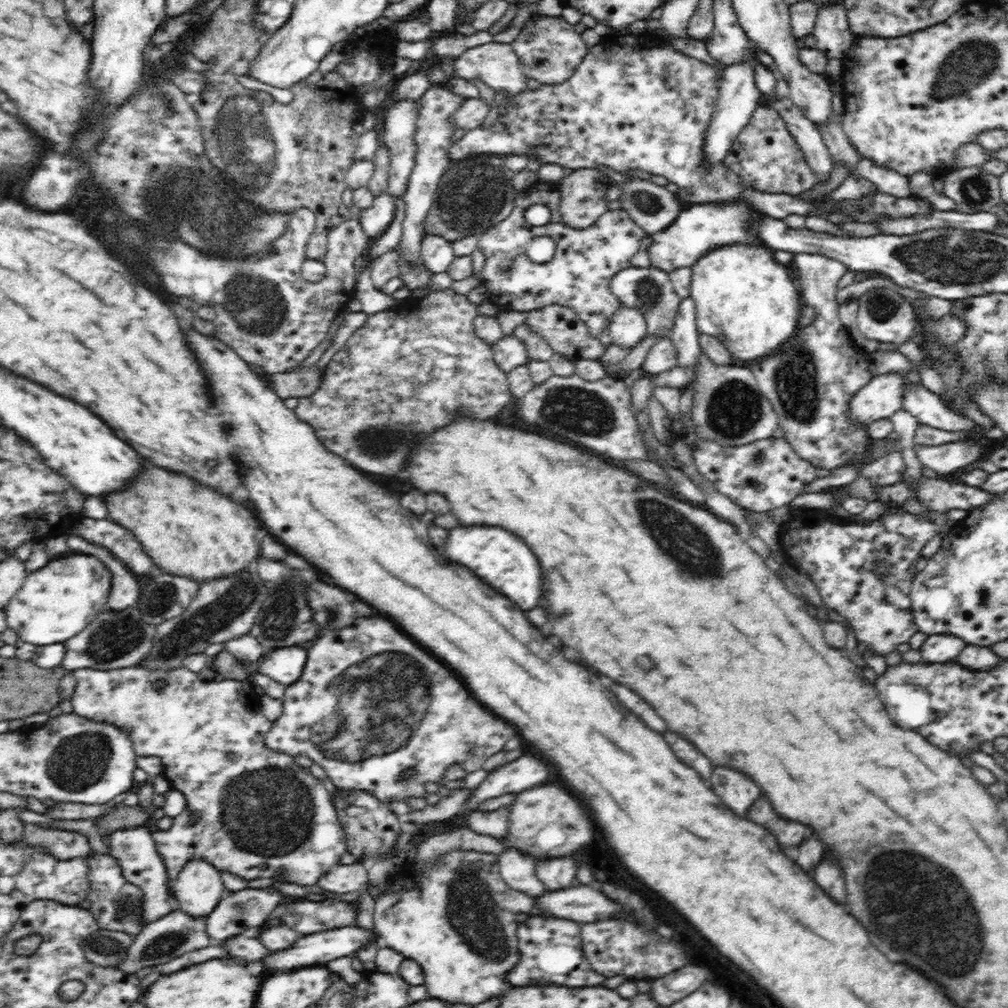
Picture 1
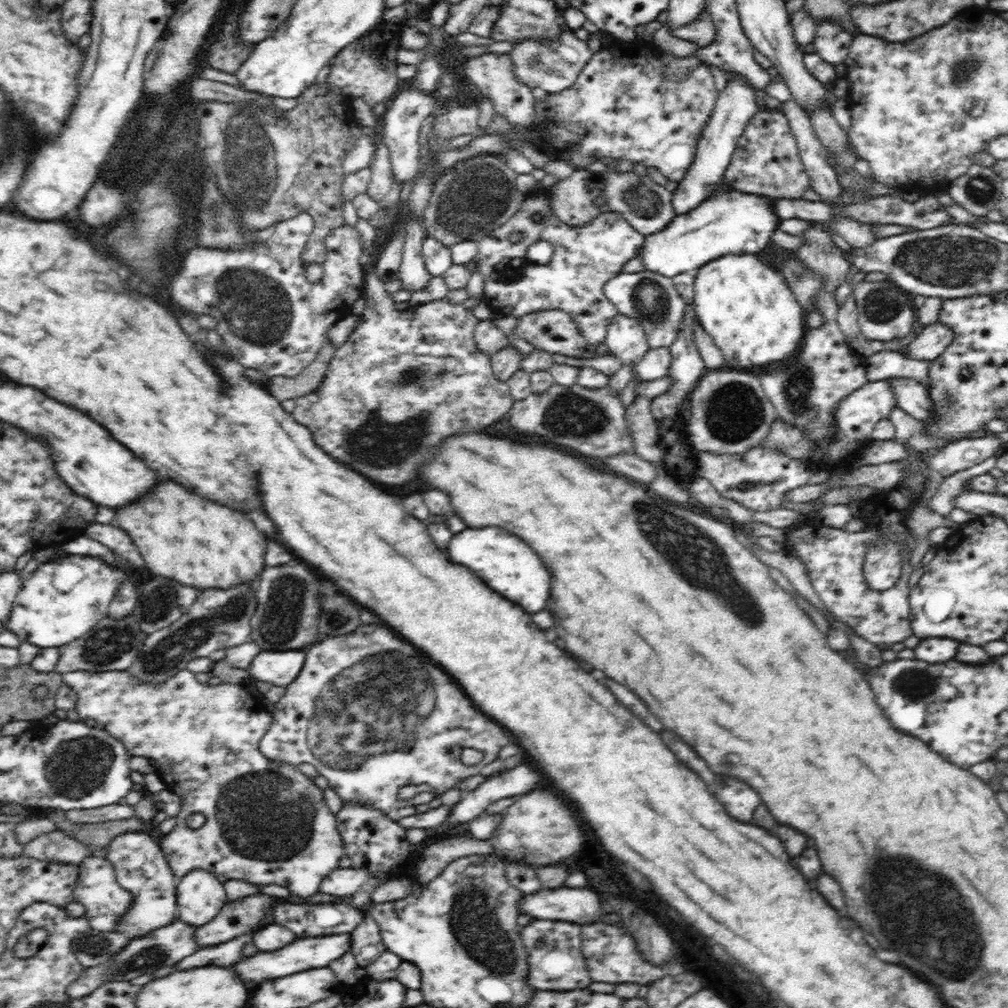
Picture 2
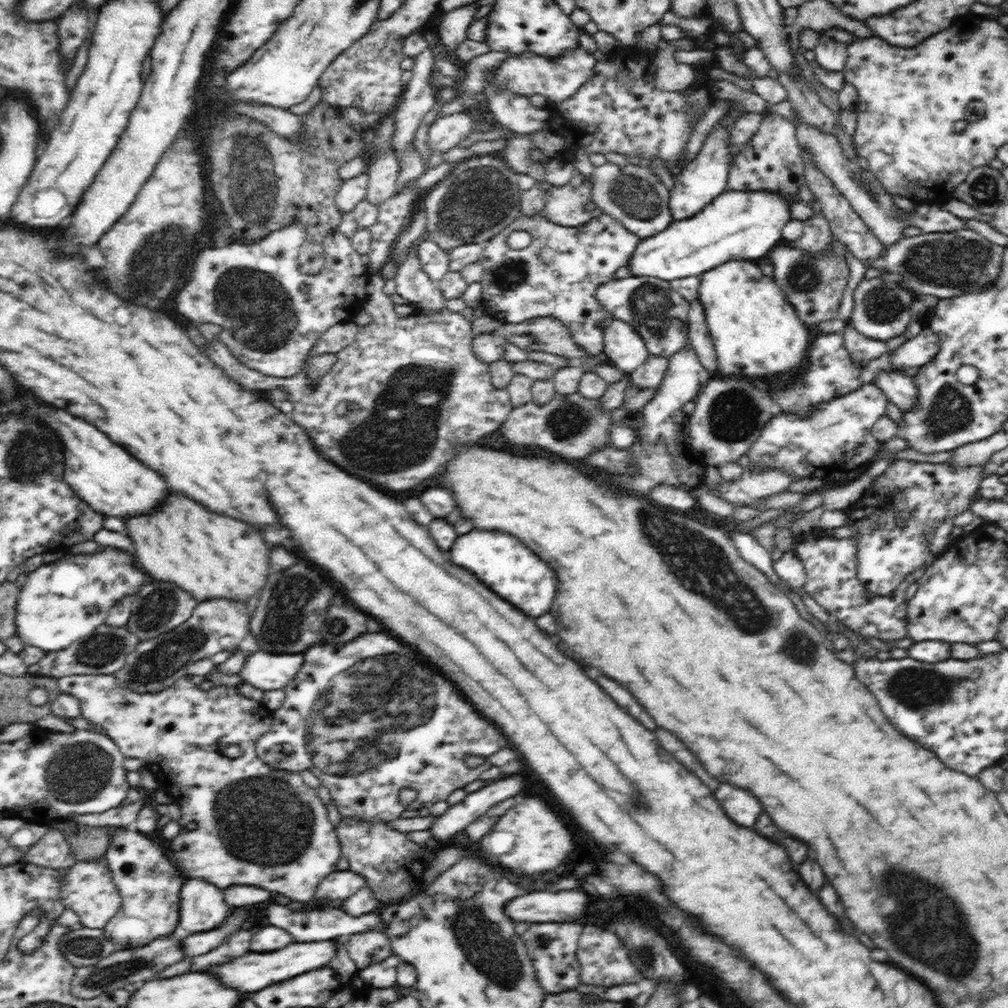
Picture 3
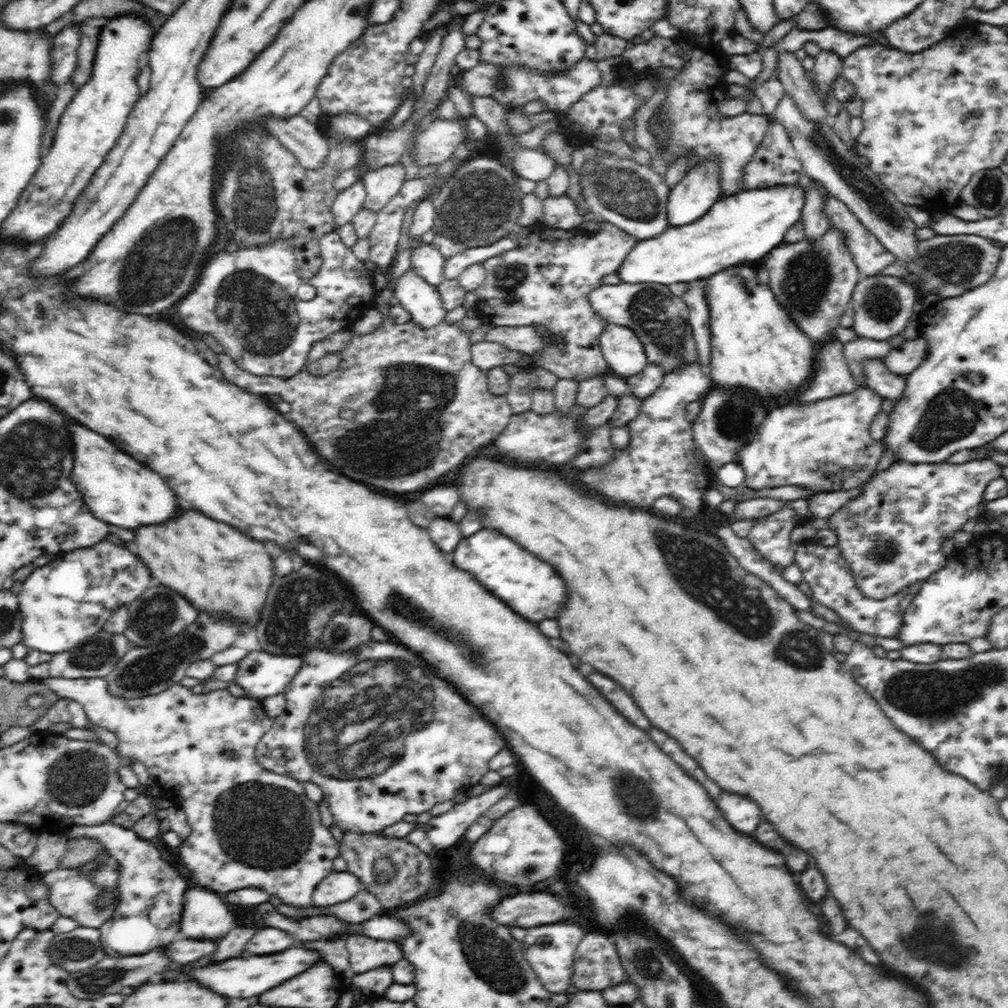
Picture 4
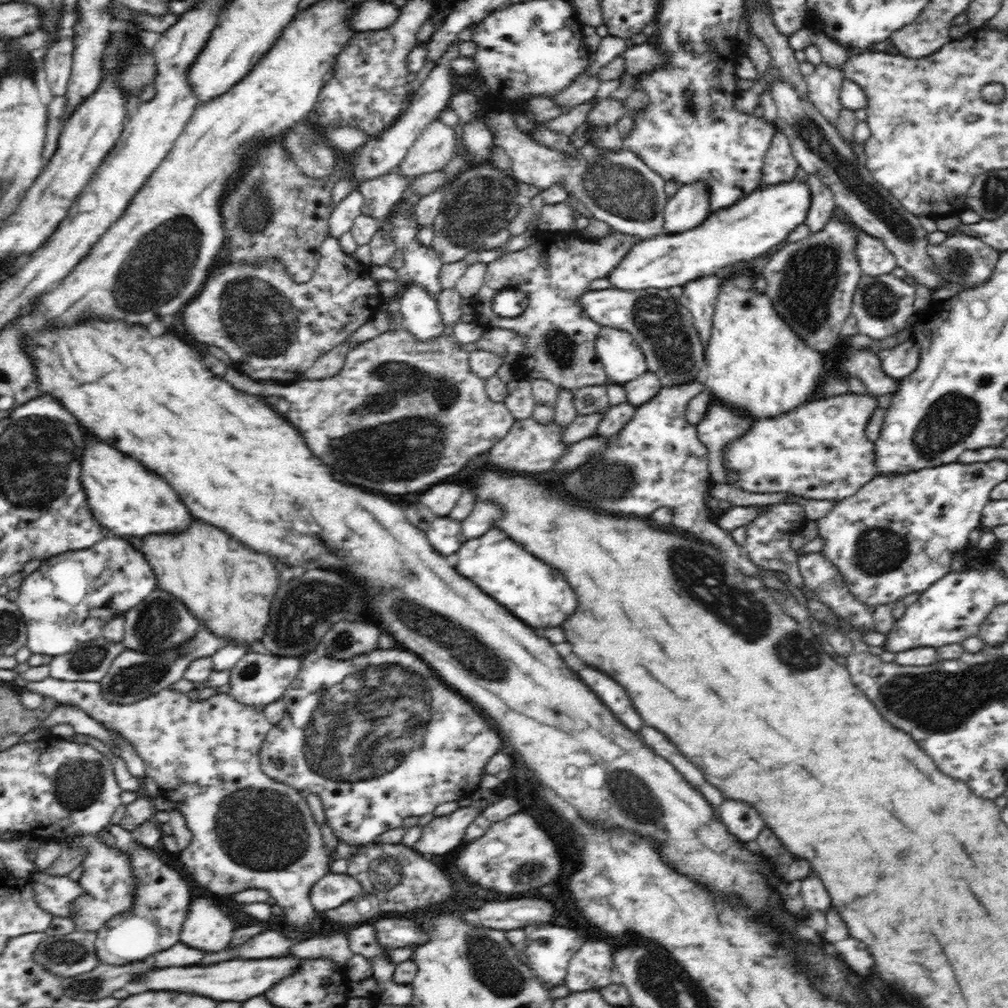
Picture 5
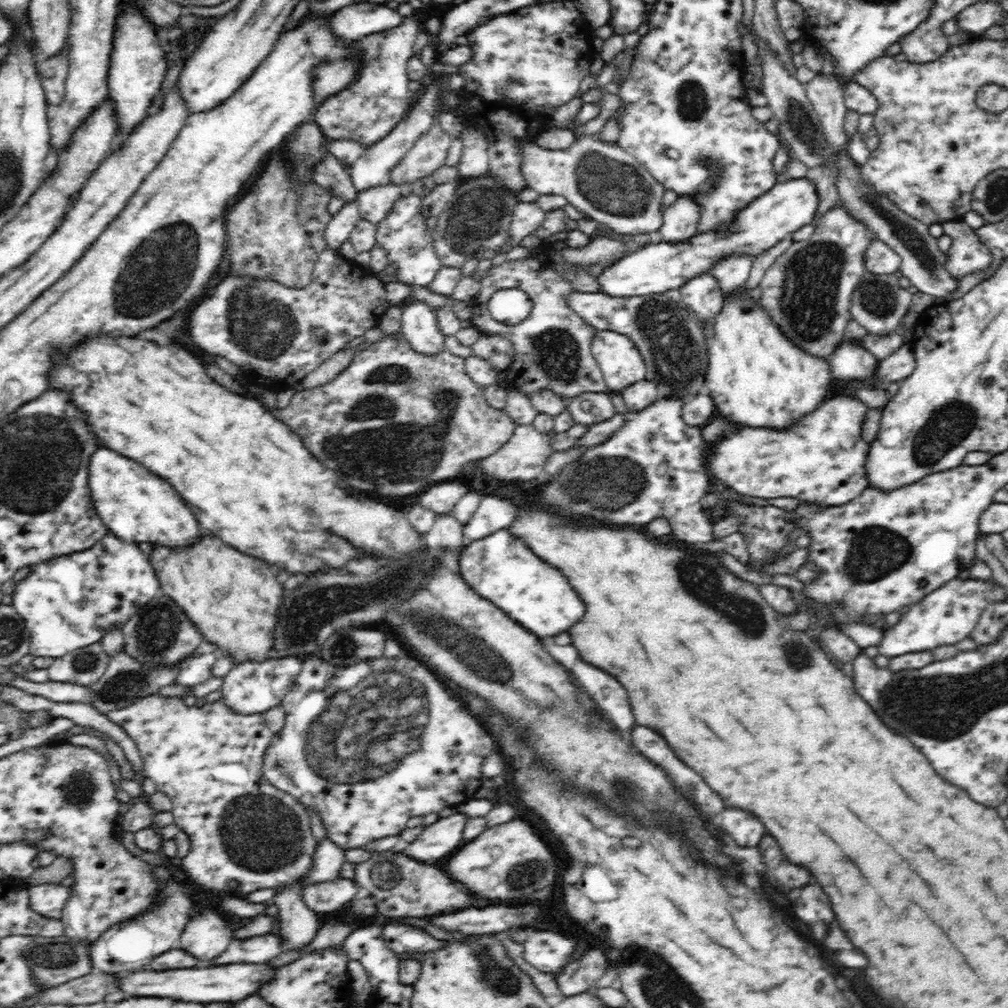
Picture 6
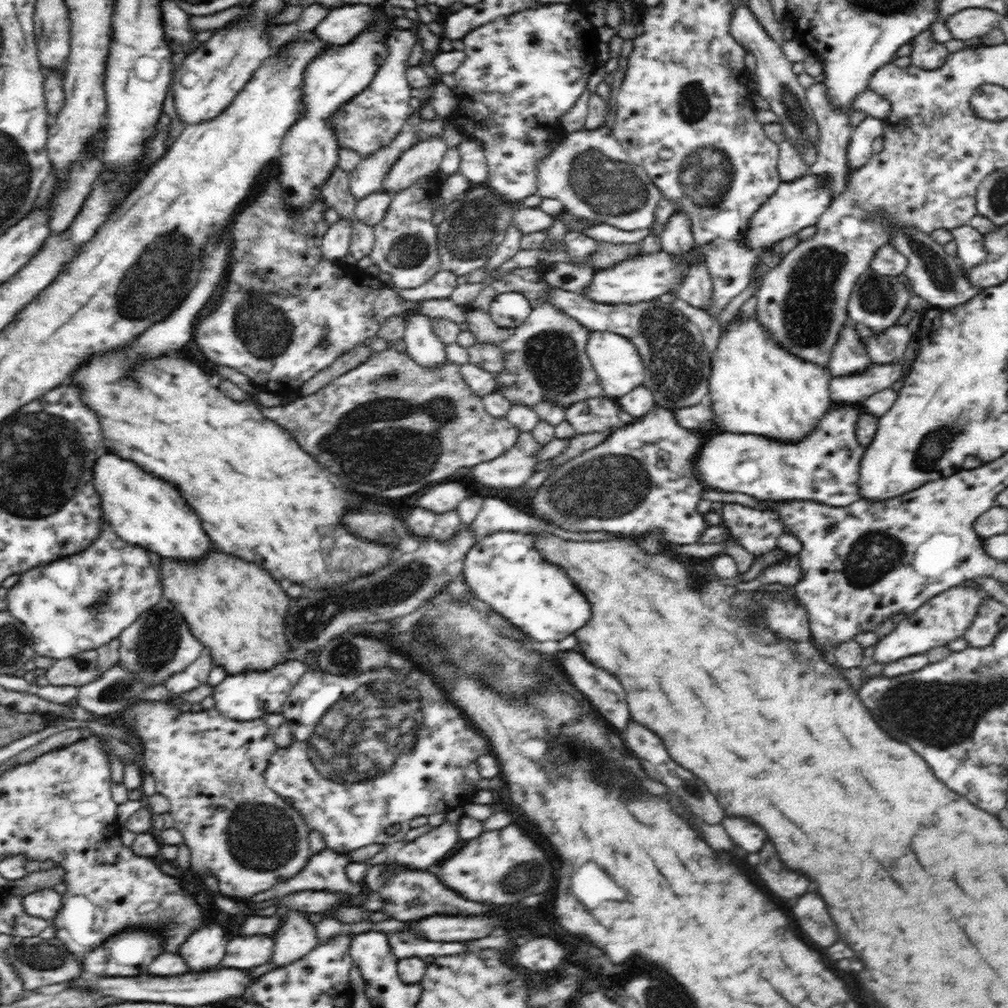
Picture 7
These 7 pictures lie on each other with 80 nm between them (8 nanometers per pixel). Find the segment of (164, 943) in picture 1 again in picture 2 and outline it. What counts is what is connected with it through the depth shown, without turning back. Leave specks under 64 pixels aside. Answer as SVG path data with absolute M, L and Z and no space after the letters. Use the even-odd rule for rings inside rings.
M176 918L174 922L154 930L142 938L134 938L114 958L110 958L110 961L104 962L102 966L86 967L84 974L68 986L67 996L69 999L82 999L94 993L95 989L107 984L108 980L132 980L143 974L154 976L158 968L172 966L198 950L196 942L194 942L194 932L197 928L198 926L190 926Z

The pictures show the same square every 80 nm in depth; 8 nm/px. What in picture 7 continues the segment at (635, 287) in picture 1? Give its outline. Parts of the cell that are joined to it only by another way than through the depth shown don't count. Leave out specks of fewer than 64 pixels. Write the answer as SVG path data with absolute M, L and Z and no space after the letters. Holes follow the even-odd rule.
M552 289L549 292L549 302L554 305L554 308L575 318L590 331L608 331L631 340L645 365L643 385L653 394L657 406L676 411L708 401L711 354L707 351L702 333L697 326L678 309L673 308L671 303L664 303L658 298L654 298L646 300L646 302L636 302L636 304L598 304L581 293L562 289Z

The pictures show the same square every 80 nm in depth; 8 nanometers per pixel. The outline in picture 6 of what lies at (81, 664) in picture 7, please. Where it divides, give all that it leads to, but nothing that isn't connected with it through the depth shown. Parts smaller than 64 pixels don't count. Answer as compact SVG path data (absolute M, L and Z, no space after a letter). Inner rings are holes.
M100 644L78 648L54 659L52 666L47 668L49 680L89 686L102 678L109 660L110 656Z

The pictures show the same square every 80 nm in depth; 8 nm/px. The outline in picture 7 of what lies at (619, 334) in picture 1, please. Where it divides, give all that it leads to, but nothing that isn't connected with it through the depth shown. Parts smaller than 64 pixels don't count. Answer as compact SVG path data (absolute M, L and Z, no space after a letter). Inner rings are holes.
M591 331L586 352L602 385L604 397L617 400L643 384L645 365L638 349L626 337L608 331Z

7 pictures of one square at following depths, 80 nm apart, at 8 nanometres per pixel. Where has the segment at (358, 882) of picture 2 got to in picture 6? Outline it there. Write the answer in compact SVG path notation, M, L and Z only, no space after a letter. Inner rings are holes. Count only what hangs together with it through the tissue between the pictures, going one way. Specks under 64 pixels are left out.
M341 876L336 880L306 886L302 890L302 900L306 900L308 908L312 908L314 912L324 914L334 912L346 902L352 901L356 892L355 881Z

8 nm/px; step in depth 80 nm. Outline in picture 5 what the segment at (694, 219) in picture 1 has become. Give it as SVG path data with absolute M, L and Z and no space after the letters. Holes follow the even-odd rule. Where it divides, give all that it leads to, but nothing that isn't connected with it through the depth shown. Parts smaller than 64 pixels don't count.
M794 180L754 190L730 208L712 212L692 230L680 234L660 234L654 239L641 239L607 277L616 290L660 290L684 286L704 276L720 276L724 267L750 261L786 242L788 234L804 223L812 204L810 187Z

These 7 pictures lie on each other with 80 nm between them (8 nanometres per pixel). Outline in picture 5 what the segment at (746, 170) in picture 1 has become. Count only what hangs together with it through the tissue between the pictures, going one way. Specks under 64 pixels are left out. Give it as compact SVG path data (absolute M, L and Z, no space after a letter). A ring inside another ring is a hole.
M778 131L764 156L760 188L797 180L798 167L800 166L794 158L790 142L786 139L786 135Z

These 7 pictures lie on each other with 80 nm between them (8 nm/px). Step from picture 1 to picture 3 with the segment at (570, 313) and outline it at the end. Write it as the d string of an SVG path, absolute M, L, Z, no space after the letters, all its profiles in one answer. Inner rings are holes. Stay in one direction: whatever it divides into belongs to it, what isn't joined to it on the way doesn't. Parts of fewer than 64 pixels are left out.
M551 316L530 318L518 324L504 323L496 331L502 338L526 352L540 350L564 356L575 362L584 361L586 356L584 350L574 344L567 326Z

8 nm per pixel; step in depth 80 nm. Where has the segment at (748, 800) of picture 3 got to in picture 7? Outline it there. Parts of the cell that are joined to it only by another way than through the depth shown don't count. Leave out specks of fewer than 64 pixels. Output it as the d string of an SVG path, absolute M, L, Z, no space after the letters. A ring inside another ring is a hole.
M726 818L722 824L728 836L732 838L732 842L748 854L760 852L760 848L766 842L766 832L762 832L762 828L758 828L756 824L750 824L744 818Z

